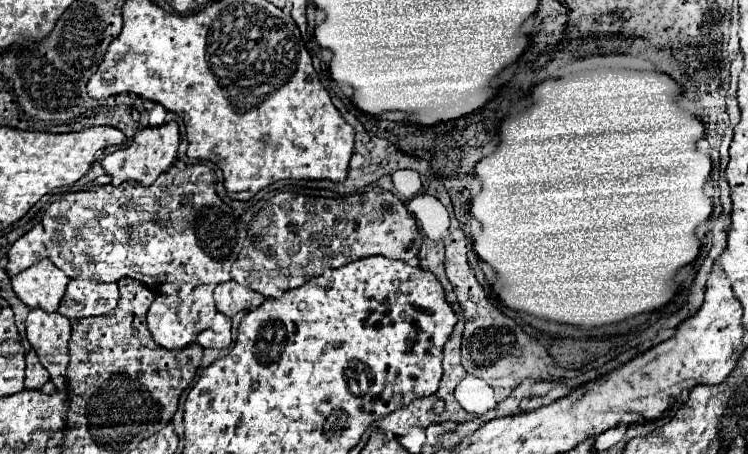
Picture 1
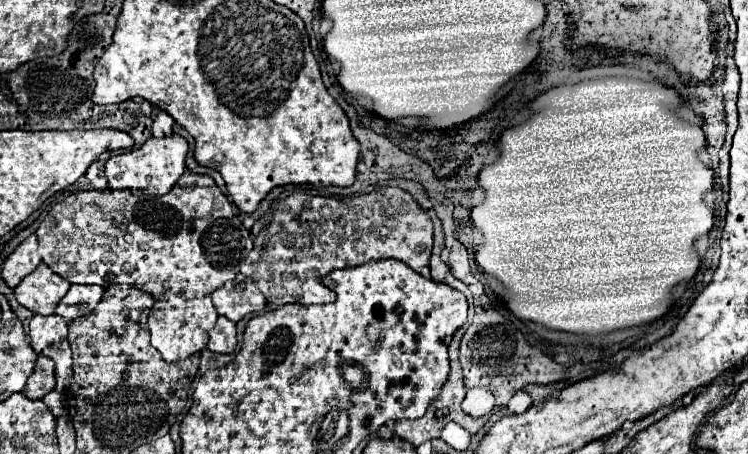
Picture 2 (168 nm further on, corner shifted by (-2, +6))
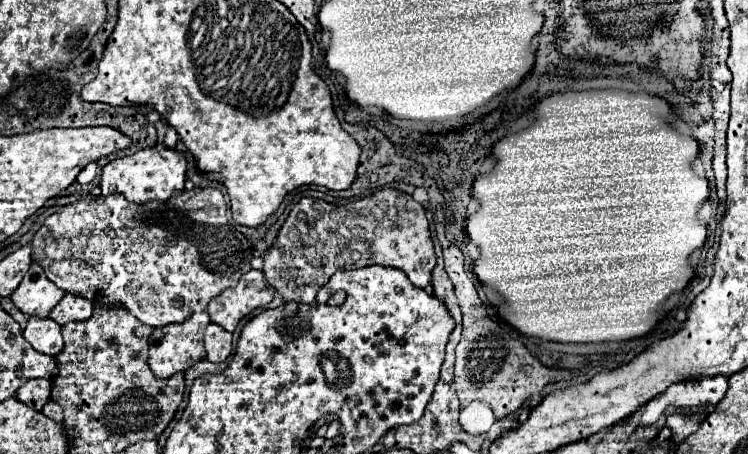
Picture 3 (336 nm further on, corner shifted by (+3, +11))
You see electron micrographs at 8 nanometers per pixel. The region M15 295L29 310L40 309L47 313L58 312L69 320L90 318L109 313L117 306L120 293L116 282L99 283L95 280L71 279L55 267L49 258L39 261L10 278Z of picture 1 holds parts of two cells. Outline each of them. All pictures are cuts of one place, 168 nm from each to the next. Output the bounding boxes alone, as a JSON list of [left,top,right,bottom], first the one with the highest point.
[[10,258,69,312],[58,279,119,320]]

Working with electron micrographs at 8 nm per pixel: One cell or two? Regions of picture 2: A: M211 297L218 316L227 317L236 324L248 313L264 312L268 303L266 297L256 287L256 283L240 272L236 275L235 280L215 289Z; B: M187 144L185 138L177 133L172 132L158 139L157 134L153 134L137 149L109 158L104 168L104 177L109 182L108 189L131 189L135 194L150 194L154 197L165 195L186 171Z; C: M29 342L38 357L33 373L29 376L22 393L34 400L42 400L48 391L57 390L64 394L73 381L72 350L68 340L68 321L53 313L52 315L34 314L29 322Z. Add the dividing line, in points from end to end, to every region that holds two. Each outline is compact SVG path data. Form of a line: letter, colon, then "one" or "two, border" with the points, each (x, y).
A: one
B: one
C: two, border (38, 356), (42, 354), (53, 362), (54, 389)

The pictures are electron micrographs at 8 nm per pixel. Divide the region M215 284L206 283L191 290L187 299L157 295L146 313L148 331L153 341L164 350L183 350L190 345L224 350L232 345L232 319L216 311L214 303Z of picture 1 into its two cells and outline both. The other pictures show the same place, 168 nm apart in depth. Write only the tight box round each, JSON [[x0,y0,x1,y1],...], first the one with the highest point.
[[146,283,216,350],[196,313,232,350]]

